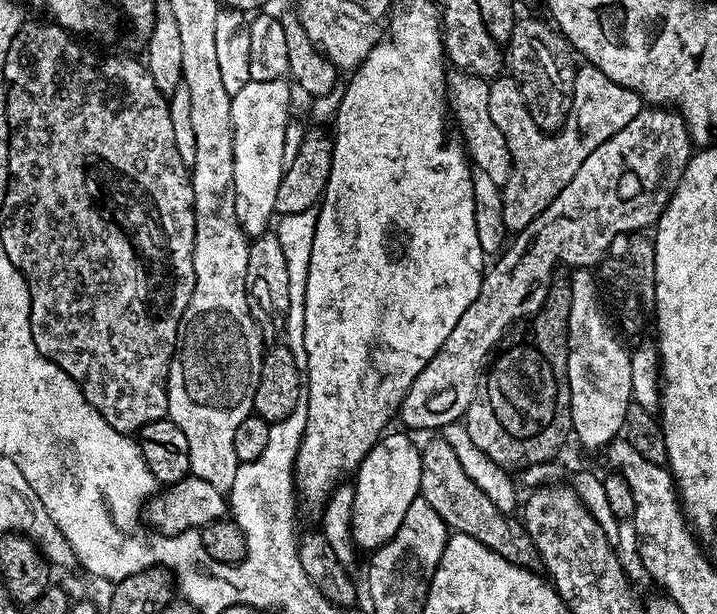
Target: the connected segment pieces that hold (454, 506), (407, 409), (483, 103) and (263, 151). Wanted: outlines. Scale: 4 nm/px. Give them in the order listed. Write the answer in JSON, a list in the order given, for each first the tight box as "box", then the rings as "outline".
[{"box":[420,438,537,565],"outline":[[[436,438],[428,445],[423,445],[420,454],[420,495],[438,510],[442,522],[448,524],[452,532],[470,534],[470,538],[478,538],[482,546],[494,550],[494,554],[502,554],[511,564],[531,565],[537,559],[536,547],[530,534],[524,529],[523,519],[504,511],[501,505],[490,502],[478,486],[474,486],[474,478],[462,470],[462,462],[458,462],[458,454],[450,450],[450,442]]]},{"box":[398,106,693,430],"outline":[[[668,106],[641,107],[640,113],[630,118],[630,122],[626,122],[626,126],[622,126],[622,130],[614,134],[614,138],[602,142],[602,146],[598,146],[598,150],[594,150],[594,154],[590,154],[590,158],[586,158],[582,166],[578,166],[578,174],[574,174],[574,178],[566,182],[554,202],[550,202],[550,206],[546,206],[546,210],[542,210],[542,214],[538,214],[538,218],[534,218],[530,226],[515,233],[504,251],[499,253],[495,261],[497,264],[487,269],[478,290],[478,298],[474,298],[466,314],[458,318],[458,326],[450,330],[450,338],[446,338],[438,354],[434,354],[430,362],[426,362],[422,374],[414,378],[406,398],[400,403],[398,420],[408,428],[436,430],[442,430],[447,424],[457,423],[467,413],[472,397],[476,395],[478,377],[490,353],[505,339],[509,331],[507,328],[515,320],[523,321],[535,316],[542,302],[546,302],[546,294],[557,271],[555,268],[559,264],[565,264],[568,270],[595,269],[605,259],[618,236],[640,234],[651,229],[680,185],[682,174],[693,155],[692,135],[688,132],[686,122],[679,112]]]},{"box":[446,70,512,186],"outline":[[[463,70],[453,73],[453,76],[451,73],[446,80],[446,99],[455,123],[456,120],[460,123],[459,135],[466,147],[468,159],[474,165],[475,171],[487,174],[495,184],[502,186],[510,178],[512,159],[506,134],[502,134],[502,130],[494,126],[494,118],[490,118],[489,81],[481,80],[480,77],[472,76]]]},{"box":[232,79,294,238],"outline":[[[287,79],[254,82],[249,80],[238,94],[232,97],[232,133],[234,134],[234,210],[245,236],[255,238],[269,231],[274,217],[275,199],[278,198],[279,184],[286,169],[286,126],[290,119],[288,103],[292,100],[294,88]]]}]

